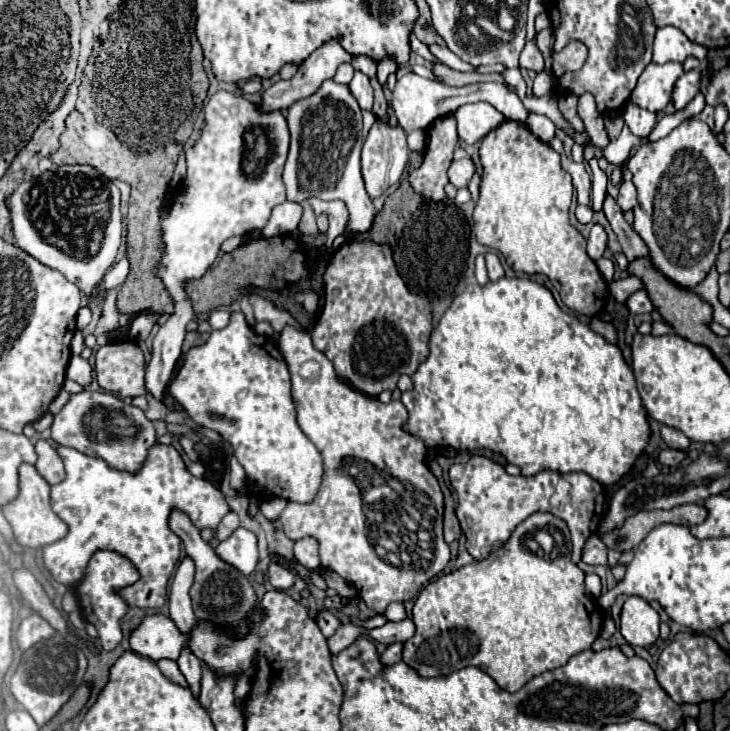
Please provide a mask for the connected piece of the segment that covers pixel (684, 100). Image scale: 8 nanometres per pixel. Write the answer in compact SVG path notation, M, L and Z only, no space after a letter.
M690 70L690 72L684 72L676 86L674 86L674 94L672 94L672 100L674 100L674 106L676 108L684 108L698 92L700 92L700 70Z

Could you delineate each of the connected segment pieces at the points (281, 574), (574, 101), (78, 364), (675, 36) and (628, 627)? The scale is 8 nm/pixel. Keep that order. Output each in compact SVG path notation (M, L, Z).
M270 564L268 582L270 582L276 590L284 590L284 588L290 588L290 586L294 584L294 574L292 574L288 568L282 568L280 564Z
M574 94L561 95L558 97L558 106L563 116L570 125L578 132L585 132L584 125L577 113L578 97Z
M72 356L70 364L68 364L68 370L66 370L68 378L82 384L82 386L88 386L92 382L92 366L88 360L84 360L82 356Z
M664 26L658 28L656 38L654 38L654 58L652 62L656 64L666 64L666 62L684 62L686 58L698 58L700 62L706 60L708 50L700 44L694 44L686 38L686 34L674 26Z
M630 596L622 606L620 632L630 646L652 646L660 636L658 612L640 596Z

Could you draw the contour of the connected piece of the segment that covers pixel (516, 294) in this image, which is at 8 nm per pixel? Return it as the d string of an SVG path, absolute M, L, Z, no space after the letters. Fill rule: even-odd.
M506 276L502 280L488 282L484 286L472 284L452 300L448 310L440 318L438 326L432 330L428 348L430 348L428 358L418 366L418 372L414 372L412 376L412 382L414 382L412 392L402 392L402 404L408 410L408 420L402 428L408 434L418 436L428 448L438 446L438 448L454 448L454 450L468 450L468 452L492 450L502 454L510 464L520 466L524 476L538 474L540 470L554 470L560 474L584 472L590 478L598 480L602 486L612 486L632 468L632 464L648 444L650 426L646 420L646 410L636 390L634 374L630 366L624 362L620 348L614 344L608 344L602 336L592 332L590 326L578 320L576 316L562 312L552 292L542 284L536 284L528 278L506 278Z

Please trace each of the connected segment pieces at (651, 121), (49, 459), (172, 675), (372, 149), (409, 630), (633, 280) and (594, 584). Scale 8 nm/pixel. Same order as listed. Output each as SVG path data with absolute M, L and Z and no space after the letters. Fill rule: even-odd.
M628 104L624 110L624 122L628 124L628 128L632 130L634 136L646 138L652 132L652 128L656 126L656 114L648 112L644 108L638 108L636 104Z
M38 440L36 442L36 454L38 454L38 462L36 462L38 474L48 484L62 482L64 480L64 464L62 464L56 448L52 448L46 440Z
M162 658L162 660L156 662L156 666L162 670L162 674L164 674L168 680L172 680L172 682L176 682L176 684L180 684L180 686L186 686L186 680L184 680L184 676L180 674L178 664L176 664L174 660Z
M376 120L364 140L362 146L362 176L366 182L366 192L370 198L384 194L390 186L398 184L406 164L408 164L408 146L406 146L406 132L400 126L392 126L388 120Z
M406 618L402 622L386 622L382 628L364 630L364 634L368 634L372 640L384 642L384 644L406 642L406 640L410 640L410 636L414 636L414 632L416 632L416 628L410 618Z
M628 276L628 278L616 280L616 282L612 280L608 286L610 286L610 294L612 294L618 302L626 302L626 298L628 298L632 292L644 288L644 284L642 284L642 280L638 280L638 276Z
M586 574L585 579L585 590L588 596L598 599L601 596L601 580L596 574Z

